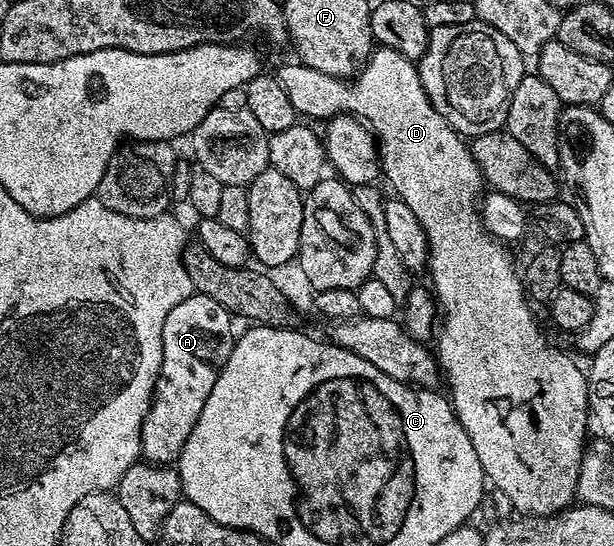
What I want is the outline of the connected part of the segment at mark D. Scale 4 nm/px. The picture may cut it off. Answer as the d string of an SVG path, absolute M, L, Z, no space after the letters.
M384 47L374 48L373 54L369 56L369 61L362 67L360 73L352 79L323 75L323 71L315 71L311 67L300 63L292 64L283 66L279 71L276 70L275 76L280 81L283 91L287 91L287 99L291 99L291 103L297 108L298 114L301 114L304 118L307 116L328 119L337 117L340 113L347 113L350 117L356 117L364 121L369 126L374 138L379 142L379 160L384 180L389 180L389 185L393 188L392 192L402 201L405 201L407 207L411 207L411 211L415 211L415 219L419 219L419 223L427 235L427 243L429 244L427 277L433 280L431 289L435 294L441 316L439 332L435 337L435 342L437 341L437 345L435 344L437 364L443 374L443 381L449 384L447 396L453 406L455 415L459 419L459 423L463 423L463 431L467 431L467 435L471 439L471 447L475 447L475 455L479 455L479 463L483 467L486 478L491 482L492 488L494 485L495 488L501 489L502 495L521 512L518 513L521 515L547 518L570 508L577 497L577 476L581 470L581 455L584 453L587 444L585 424L590 424L591 421L589 378L584 368L580 369L563 350L549 345L548 339L541 334L541 329L537 326L536 319L533 318L532 307L534 308L534 306L526 294L523 277L518 266L517 269L513 266L513 261L509 258L508 251L505 250L508 248L498 241L492 233L489 233L485 229L485 224L481 222L479 198L483 193L483 178L481 169L475 163L472 148L467 144L466 138L453 130L443 119L443 115L439 115L439 111L435 111L435 107L423 91L418 66L407 60L403 55L399 55L399 51Z

